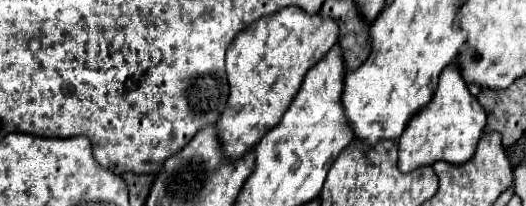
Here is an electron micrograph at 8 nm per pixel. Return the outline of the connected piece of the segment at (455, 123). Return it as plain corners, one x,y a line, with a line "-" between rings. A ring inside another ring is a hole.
447,65
439,75
437,91
431,99
431,105
425,105
415,117
411,117
411,125
407,125
407,133
399,139
399,169
409,173
423,165
433,165
435,161
447,161
453,165
461,165
469,161
477,149
477,141
483,135
485,113
479,101
469,93
465,79
459,73
459,67

